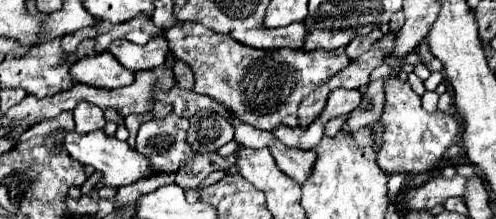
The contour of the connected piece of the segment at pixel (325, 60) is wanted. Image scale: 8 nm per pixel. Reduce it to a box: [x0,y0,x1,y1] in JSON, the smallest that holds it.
[165,23,349,131]

